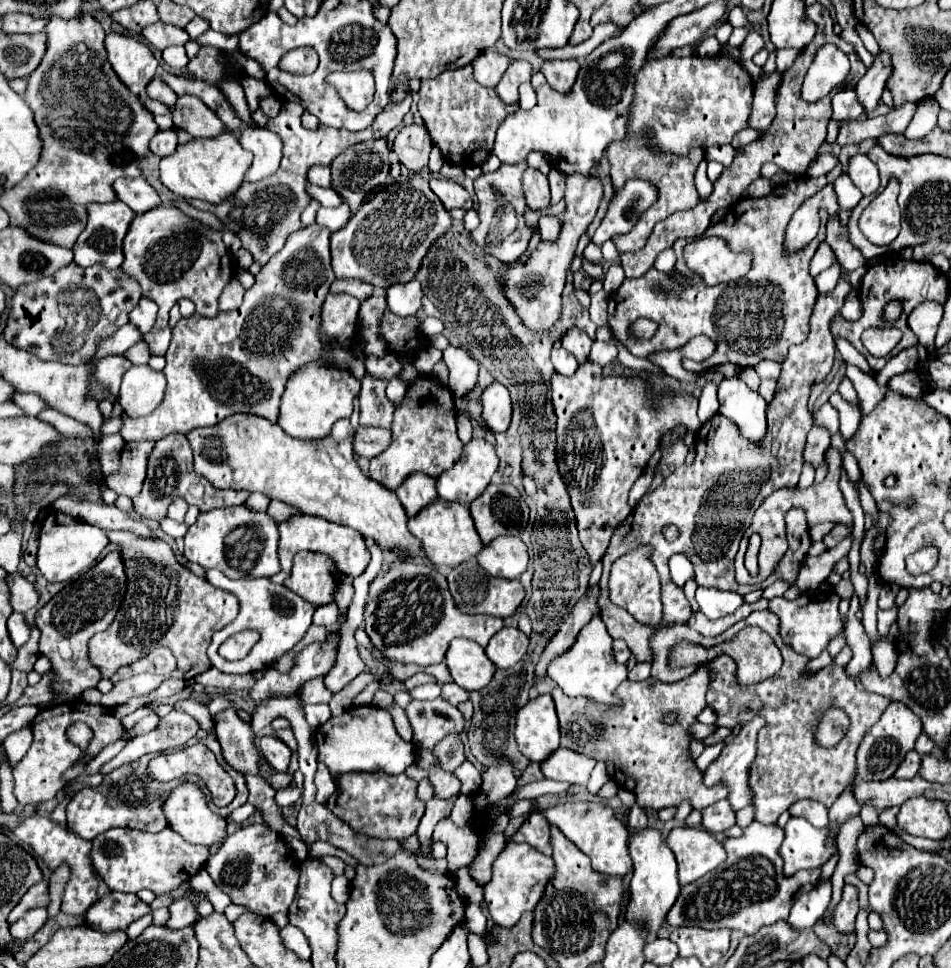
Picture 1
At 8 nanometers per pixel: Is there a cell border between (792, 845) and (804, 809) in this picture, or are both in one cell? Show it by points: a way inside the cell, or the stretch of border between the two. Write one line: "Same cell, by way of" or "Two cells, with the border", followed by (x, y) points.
Two cells, with the border (792, 817), (805, 818), (805, 820), (808, 820), (813, 826), (815, 826), (815, 829), (822, 829), (827, 827), (828, 825)

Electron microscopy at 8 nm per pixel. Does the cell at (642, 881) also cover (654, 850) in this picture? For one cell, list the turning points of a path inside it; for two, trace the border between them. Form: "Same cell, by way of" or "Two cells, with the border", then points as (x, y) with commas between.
Same cell, by way of (642, 880)

